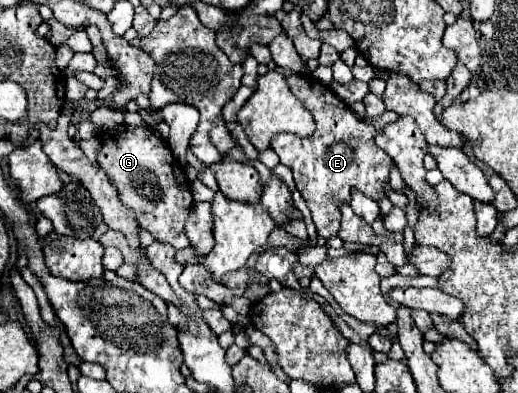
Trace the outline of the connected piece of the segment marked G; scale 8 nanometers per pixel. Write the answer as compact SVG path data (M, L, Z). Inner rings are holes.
M124 123L114 129L100 131L98 139L98 165L108 173L108 177L116 185L120 201L136 213L140 227L152 233L156 241L168 243L174 249L188 247L190 243L184 235L184 223L192 205L190 181L180 161L176 161L176 157L170 153L166 141L152 133L150 127L130 127Z

